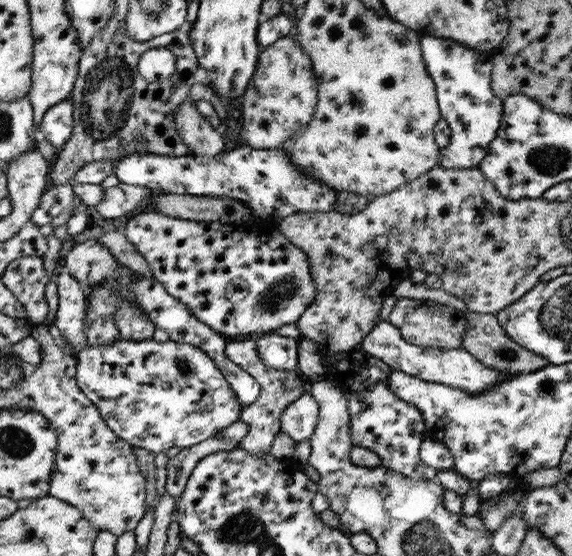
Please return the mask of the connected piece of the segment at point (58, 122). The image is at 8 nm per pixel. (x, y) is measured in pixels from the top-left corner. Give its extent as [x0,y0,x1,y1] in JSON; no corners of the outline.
[37,100,74,149]

